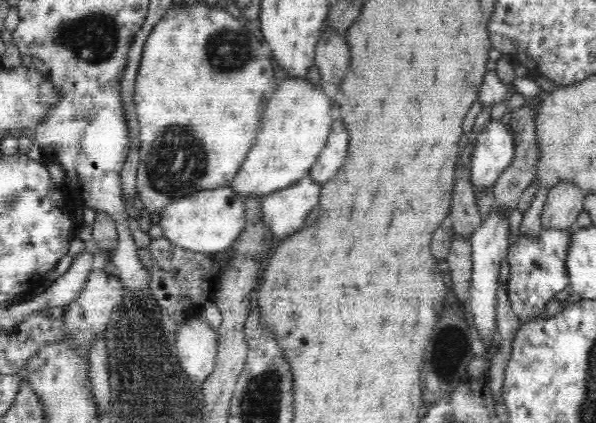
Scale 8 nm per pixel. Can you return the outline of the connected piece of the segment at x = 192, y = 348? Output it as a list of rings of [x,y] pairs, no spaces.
[[[203,317],[190,318],[177,331],[177,355],[181,369],[199,385],[211,375],[216,363],[219,335]]]

